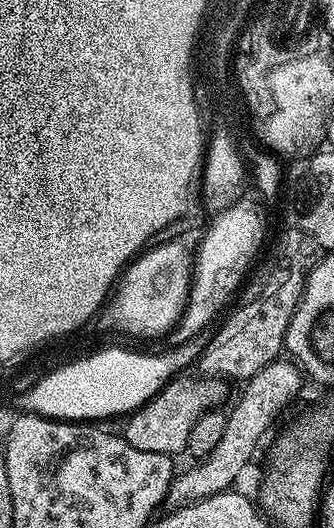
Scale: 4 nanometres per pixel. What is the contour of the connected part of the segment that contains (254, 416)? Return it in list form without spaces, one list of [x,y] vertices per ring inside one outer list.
[[[280,358],[269,362],[265,370],[257,370],[257,374],[245,381],[239,401],[227,412],[225,434],[221,437],[221,442],[217,442],[217,446],[200,459],[203,460],[200,464],[195,464],[184,472],[182,469],[172,480],[166,499],[172,509],[181,508],[185,504],[196,504],[198,500],[221,494],[234,485],[231,483],[246,470],[247,463],[254,458],[259,442],[270,430],[271,423],[302,390],[302,382],[295,380],[298,376],[301,376],[299,365],[290,358]]]

